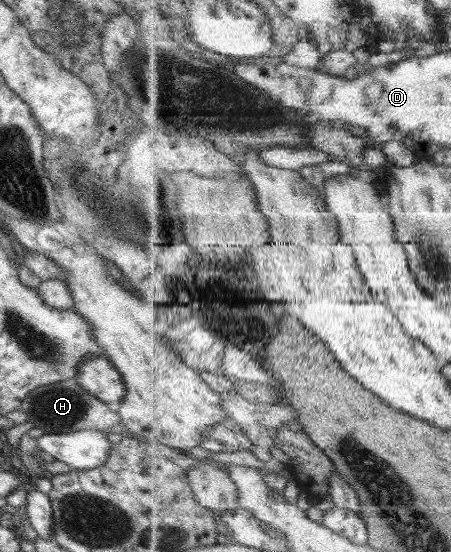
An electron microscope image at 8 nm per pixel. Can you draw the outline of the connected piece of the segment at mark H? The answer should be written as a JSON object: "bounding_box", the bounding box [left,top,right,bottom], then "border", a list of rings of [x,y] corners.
{"bounding_box":[19,378,120,434],"border":[[[75,378],[56,381],[34,387],[19,400],[19,411],[23,411],[32,427],[44,434],[59,434],[64,432],[93,429],[105,434],[119,434],[120,417],[115,411],[109,410],[102,401],[85,391]]]}

